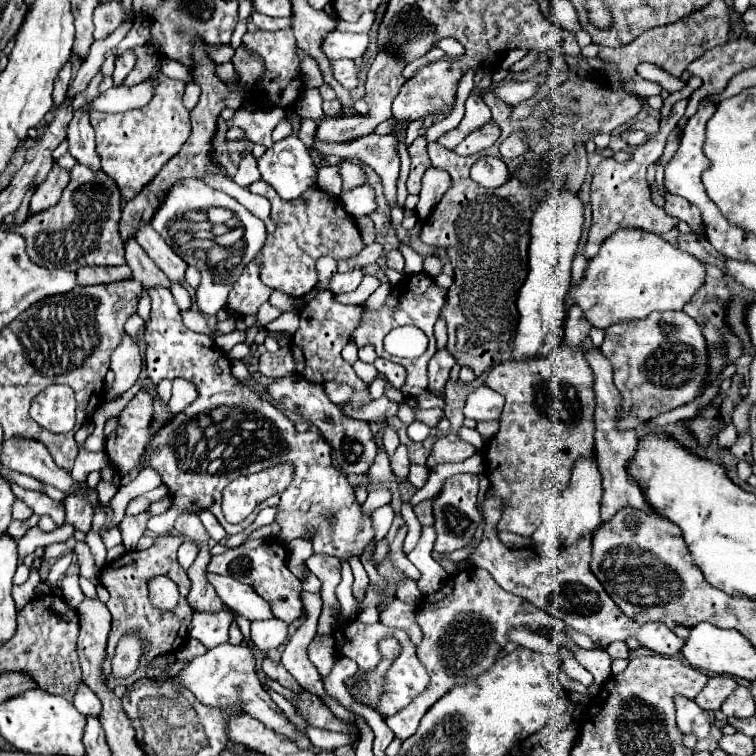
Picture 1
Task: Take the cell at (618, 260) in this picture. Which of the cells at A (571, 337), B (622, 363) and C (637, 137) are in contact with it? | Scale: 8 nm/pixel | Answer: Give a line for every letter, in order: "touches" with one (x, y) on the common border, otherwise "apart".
A: touches (583, 314)
B: touches (644, 318)
C: apart

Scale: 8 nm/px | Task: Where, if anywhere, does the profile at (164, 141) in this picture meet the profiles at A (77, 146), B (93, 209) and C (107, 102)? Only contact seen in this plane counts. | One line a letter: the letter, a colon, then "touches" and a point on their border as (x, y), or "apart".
A: touches (95, 141)
B: touches (114, 181)
C: touches (131, 108)

